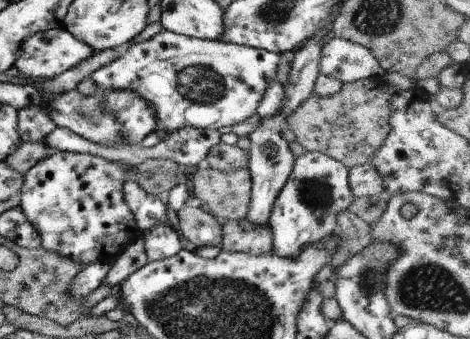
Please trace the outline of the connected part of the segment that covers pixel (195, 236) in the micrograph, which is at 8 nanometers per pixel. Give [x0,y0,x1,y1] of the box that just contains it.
[176,204,222,248]

